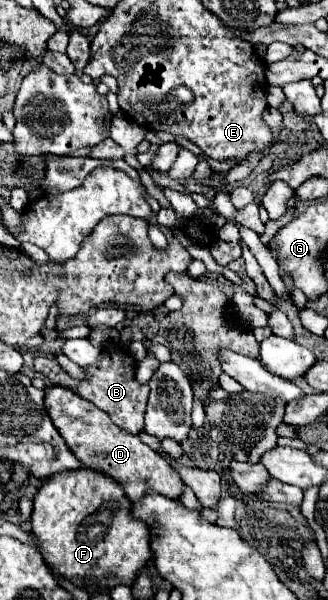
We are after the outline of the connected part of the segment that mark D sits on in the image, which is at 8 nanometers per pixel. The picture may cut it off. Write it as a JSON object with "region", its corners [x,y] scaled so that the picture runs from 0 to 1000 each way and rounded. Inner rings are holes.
{"region":[[[140,643],[134,647],[134,677],[183,720],[183,727],[201,733],[207,747],[226,753],[226,760],[268,780],[299,783],[348,800],[378,813],[384,827],[402,837],[421,837],[439,820],[470,817],[500,827],[518,827],[524,833],[543,833],[543,827],[561,817],[561,803],[549,800],[543,787],[457,743],[433,740],[427,727],[390,723],[372,713],[360,713],[323,687],[311,687],[299,677],[274,673],[232,653],[189,647],[189,643]]]}

